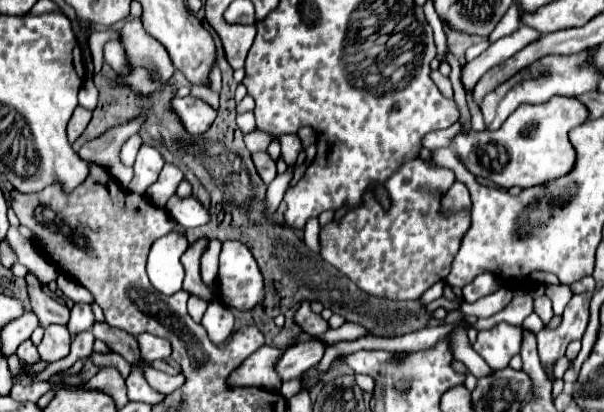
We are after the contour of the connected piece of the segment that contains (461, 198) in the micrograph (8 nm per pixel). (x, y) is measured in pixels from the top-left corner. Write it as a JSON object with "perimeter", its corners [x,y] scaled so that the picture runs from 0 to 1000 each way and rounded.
{"perimeter":[[[763,439],[750,444],[750,454],[737,473],[733,502],[740,512],[760,512],[767,502],[780,502],[780,483],[776,483],[776,464],[773,464],[770,444],[763,444]]]}

